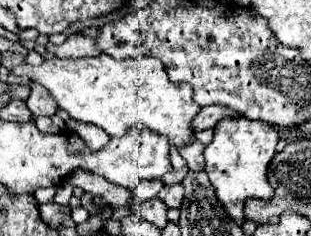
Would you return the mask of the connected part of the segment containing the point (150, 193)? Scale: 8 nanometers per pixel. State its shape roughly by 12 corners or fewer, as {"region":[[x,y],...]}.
{"region":[[163,181],[139,183],[131,191],[131,203],[157,197]]}

